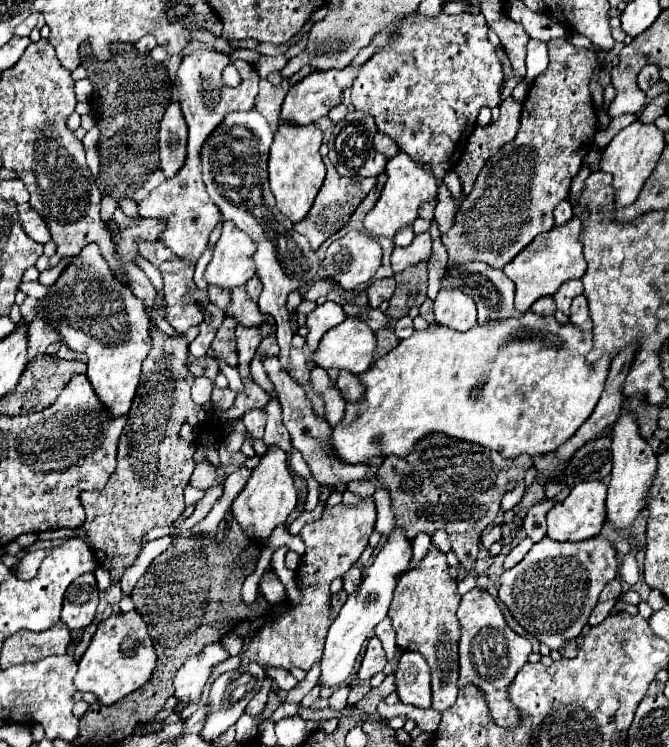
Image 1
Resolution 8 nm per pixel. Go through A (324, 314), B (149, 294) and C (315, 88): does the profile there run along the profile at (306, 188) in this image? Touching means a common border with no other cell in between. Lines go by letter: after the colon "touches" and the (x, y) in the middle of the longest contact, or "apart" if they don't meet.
A: apart
B: apart
C: touches (296, 124)

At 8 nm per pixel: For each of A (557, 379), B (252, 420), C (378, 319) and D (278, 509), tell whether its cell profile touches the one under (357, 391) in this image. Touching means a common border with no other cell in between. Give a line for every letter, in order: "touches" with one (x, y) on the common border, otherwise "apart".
A: touches (364, 392)
B: apart
C: apart
D: apart

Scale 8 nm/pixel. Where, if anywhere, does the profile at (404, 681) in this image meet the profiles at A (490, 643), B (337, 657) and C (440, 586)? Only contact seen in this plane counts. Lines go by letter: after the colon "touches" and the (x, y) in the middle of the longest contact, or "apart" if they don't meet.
A: apart
B: apart
C: touches (430, 669)

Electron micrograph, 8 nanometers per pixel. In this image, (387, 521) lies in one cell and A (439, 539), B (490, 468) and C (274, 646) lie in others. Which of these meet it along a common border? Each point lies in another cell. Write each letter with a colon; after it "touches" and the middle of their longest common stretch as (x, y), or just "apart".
A: apart
B: touches (390, 499)
C: touches (375, 510)

